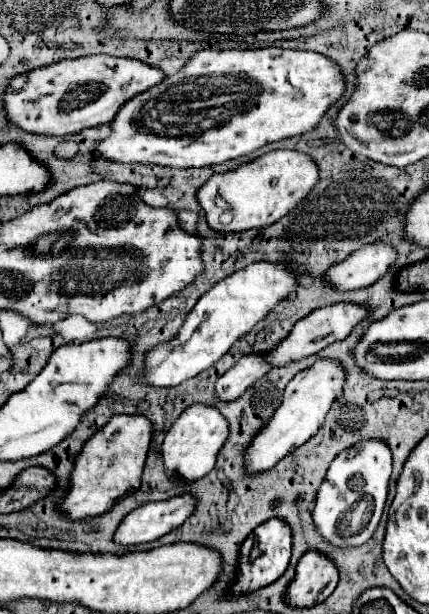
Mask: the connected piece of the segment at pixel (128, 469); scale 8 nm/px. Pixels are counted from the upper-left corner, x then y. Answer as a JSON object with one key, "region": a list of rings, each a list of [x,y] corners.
{"region":[[[111,416],[107,426],[97,430],[75,458],[75,466],[69,474],[69,488],[65,496],[55,504],[69,520],[87,520],[101,516],[111,506],[137,492],[141,486],[141,474],[151,444],[151,422],[141,416]]]}

